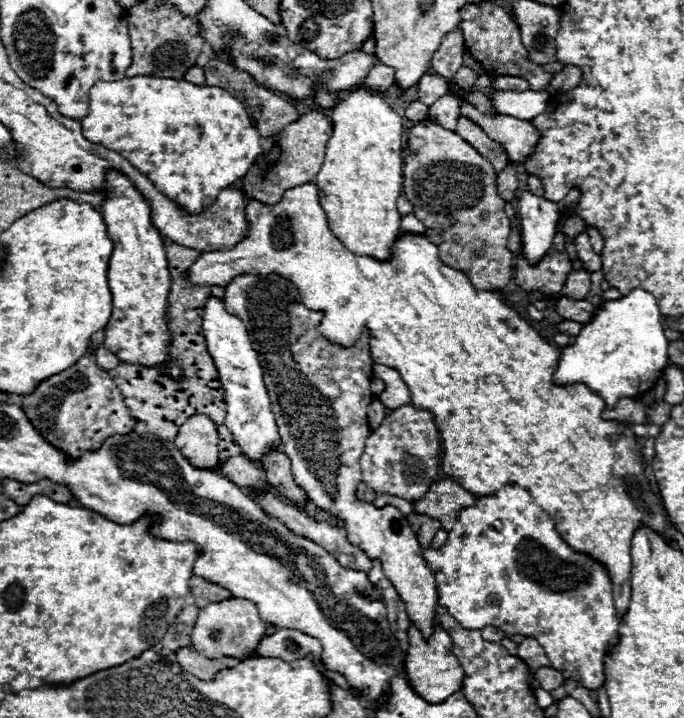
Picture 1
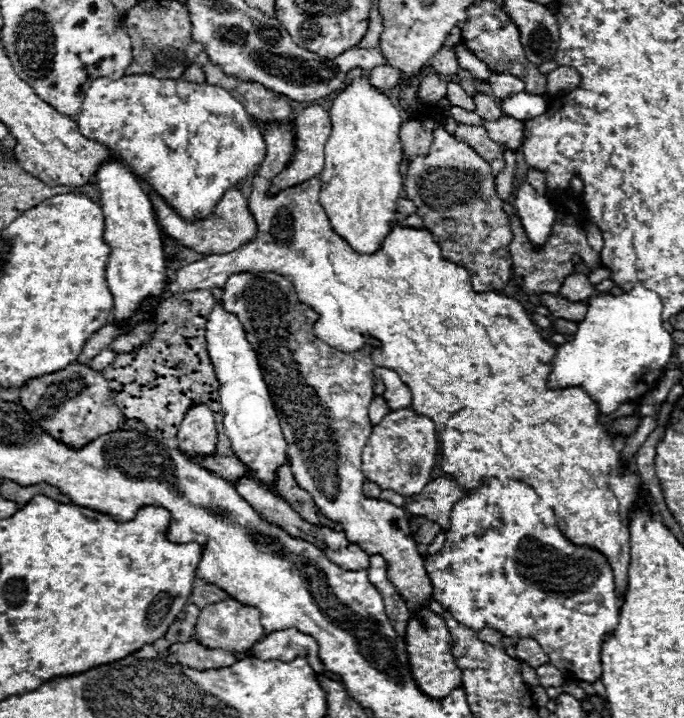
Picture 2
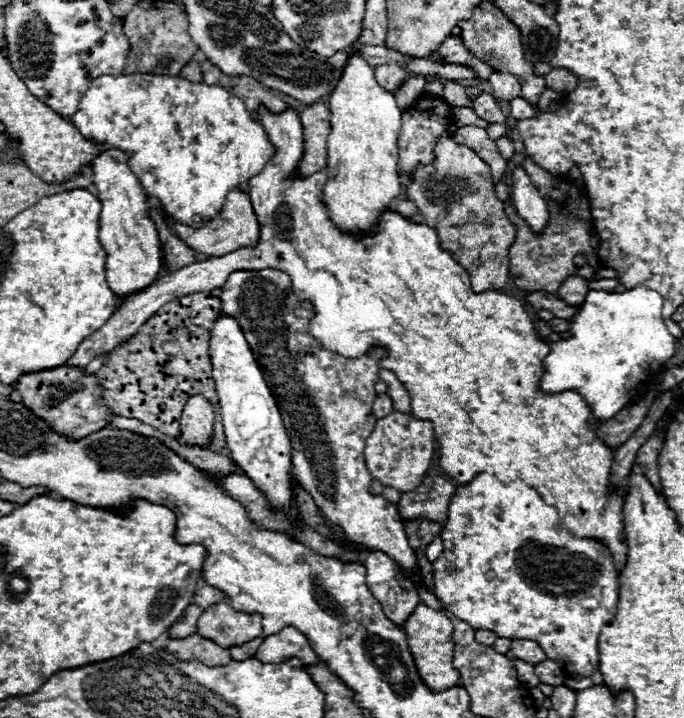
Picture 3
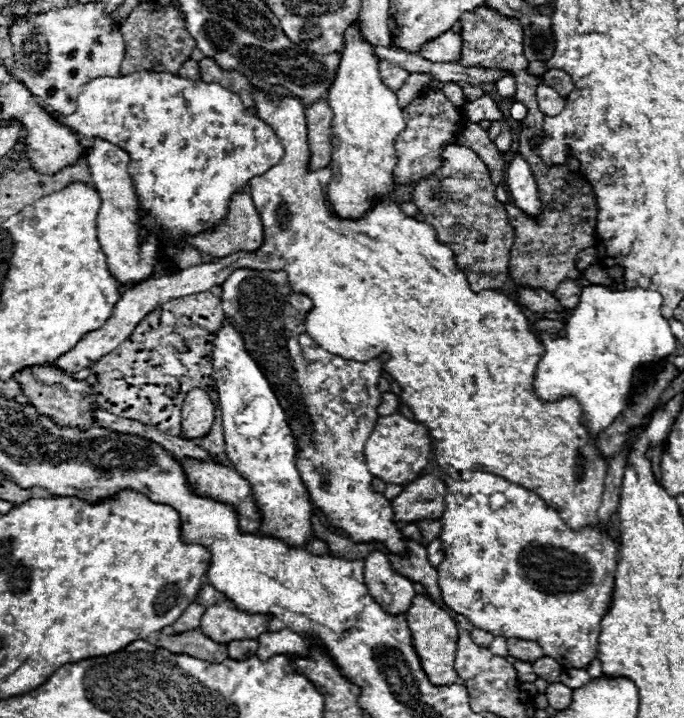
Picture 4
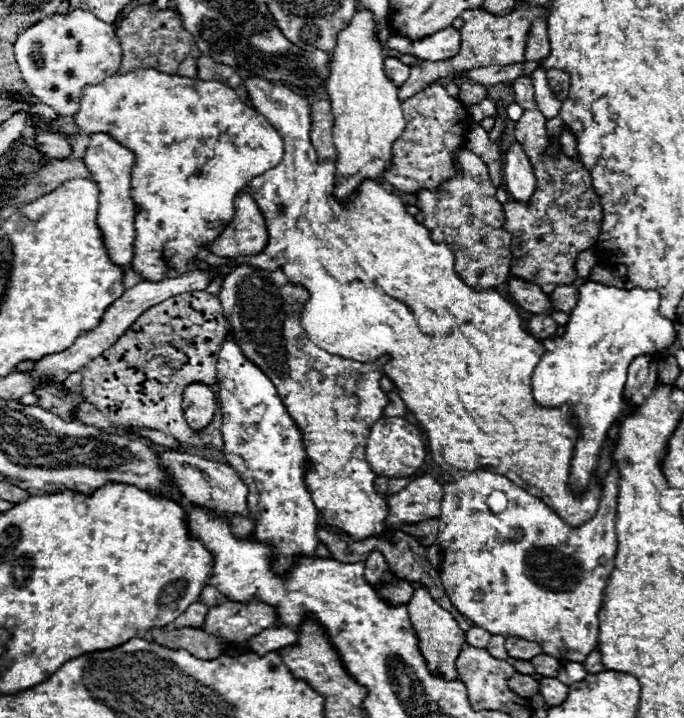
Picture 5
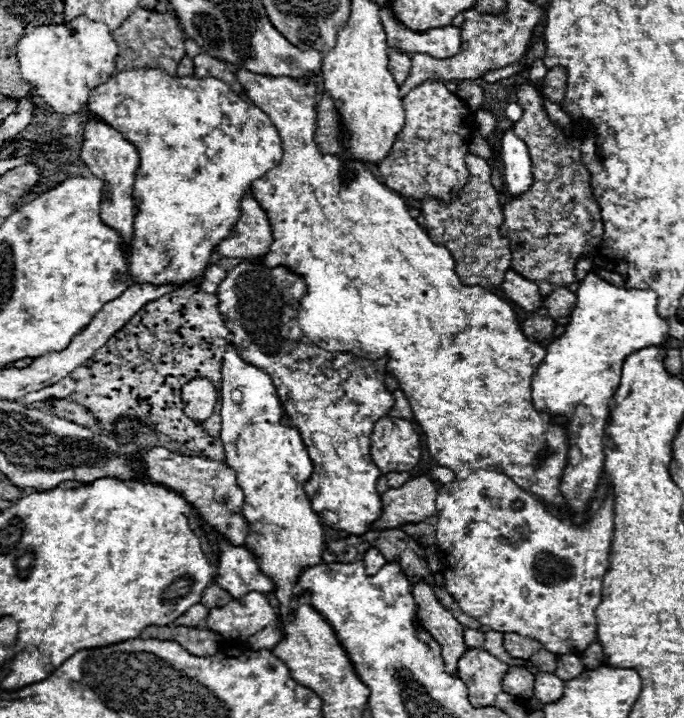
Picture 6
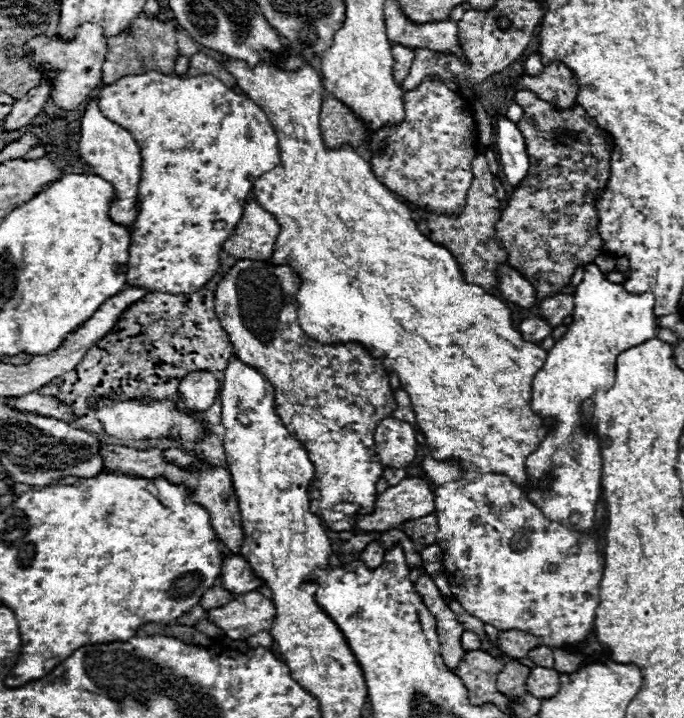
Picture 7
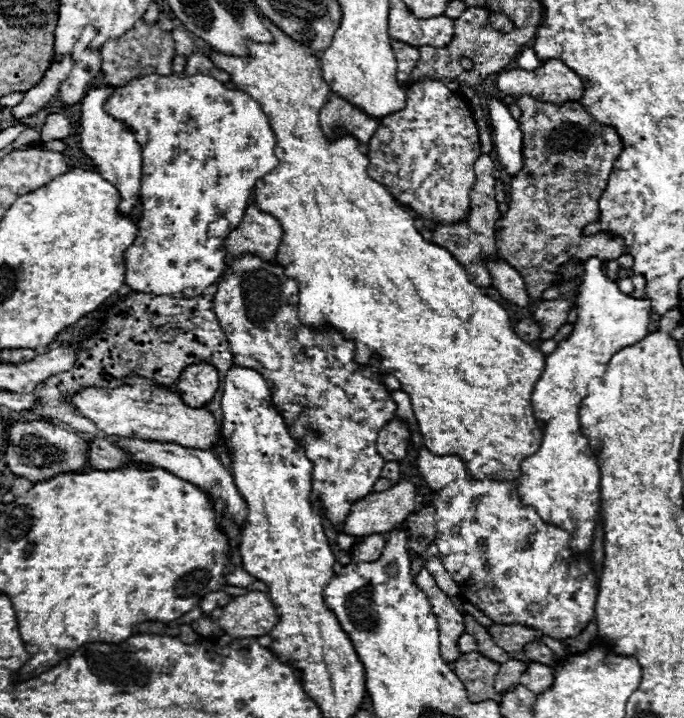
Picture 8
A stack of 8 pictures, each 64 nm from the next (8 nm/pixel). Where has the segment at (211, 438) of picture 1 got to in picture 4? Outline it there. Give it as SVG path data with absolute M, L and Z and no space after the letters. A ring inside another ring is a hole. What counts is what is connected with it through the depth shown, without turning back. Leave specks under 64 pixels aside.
M190 390L182 406L182 438L204 438L214 422L214 402L204 390Z

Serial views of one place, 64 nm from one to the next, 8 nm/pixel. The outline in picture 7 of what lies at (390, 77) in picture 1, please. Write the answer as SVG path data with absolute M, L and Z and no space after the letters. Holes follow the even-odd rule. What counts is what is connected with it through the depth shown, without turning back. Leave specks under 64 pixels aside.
M394 44L394 78L398 78L398 84L402 84L404 78L408 76L412 60L414 60L414 50Z

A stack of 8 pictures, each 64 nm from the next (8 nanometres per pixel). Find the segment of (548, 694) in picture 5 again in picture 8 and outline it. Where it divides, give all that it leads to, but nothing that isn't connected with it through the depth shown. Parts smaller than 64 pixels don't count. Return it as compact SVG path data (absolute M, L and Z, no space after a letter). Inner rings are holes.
M530 662L528 670L520 676L520 684L526 686L534 694L542 694L542 692L550 690L552 680L554 680L552 668L544 666L544 664L538 664L538 662Z

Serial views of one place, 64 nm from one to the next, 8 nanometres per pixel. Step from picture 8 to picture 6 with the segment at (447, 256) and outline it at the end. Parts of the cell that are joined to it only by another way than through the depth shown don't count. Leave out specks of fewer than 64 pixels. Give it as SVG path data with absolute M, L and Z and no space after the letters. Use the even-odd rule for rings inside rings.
M238 70L236 72L238 82L244 86L246 96L254 102L254 106L258 106L262 112L268 114L268 118L274 122L280 138L282 138L282 146L284 146L284 156L282 162L266 172L262 178L254 180L250 184L250 192L252 196L258 200L258 204L264 208L264 212L268 214L270 226L272 226L272 246L270 252L260 258L260 262L264 266L286 266L288 270L292 270L296 276L304 278L306 282L306 296L300 300L300 312L298 312L298 322L300 328L304 330L304 334L318 346L324 350L338 350L338 352L348 352L354 354L358 358L366 358L366 360L374 360L374 358L382 358L388 356L388 364L386 370L388 374L392 374L398 382L400 382L400 390L404 392L404 396L410 402L414 420L420 424L420 428L426 434L426 444L428 444L428 452L430 456L444 468L450 468L456 474L456 480L462 480L466 476L470 476L474 470L494 470L500 474L510 476L522 490L536 494L538 498L542 498L544 502L556 506L562 514L566 512L566 502L564 496L560 492L560 482L562 482L562 472L566 468L566 454L568 454L568 436L564 426L556 424L552 420L552 414L546 412L538 412L532 404L532 396L530 396L530 380L534 370L538 368L538 364L544 360L546 350L536 344L530 342L524 332L518 328L518 318L512 310L512 306L508 302L504 302L500 296L492 294L484 290L484 288L472 288L472 286L464 286L454 270L454 258L450 254L450 250L446 246L434 244L428 236L428 232L424 228L420 228L420 224L410 216L406 202L392 192L390 188L386 188L382 182L376 180L376 176L364 168L360 162L354 162L354 180L348 182L348 186L344 184L344 180L340 178L340 170L344 160L338 156L330 156L330 154L320 154L318 146L314 144L314 130L316 130L316 86L312 82L296 82L292 78L272 78L272 76L262 76L262 74L254 74L248 70Z

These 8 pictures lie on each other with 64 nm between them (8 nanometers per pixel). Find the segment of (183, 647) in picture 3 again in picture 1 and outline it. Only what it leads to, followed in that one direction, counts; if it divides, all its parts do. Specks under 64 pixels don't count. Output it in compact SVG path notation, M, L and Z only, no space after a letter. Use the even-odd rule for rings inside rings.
M180 648L180 650L176 652L176 660L178 660L178 664L180 664L186 672L194 674L194 676L200 678L200 680L212 680L220 670L224 670L224 668L234 668L234 666L240 662L240 660L236 660L236 658L210 660L210 658L202 656L202 654L194 652L192 648Z

